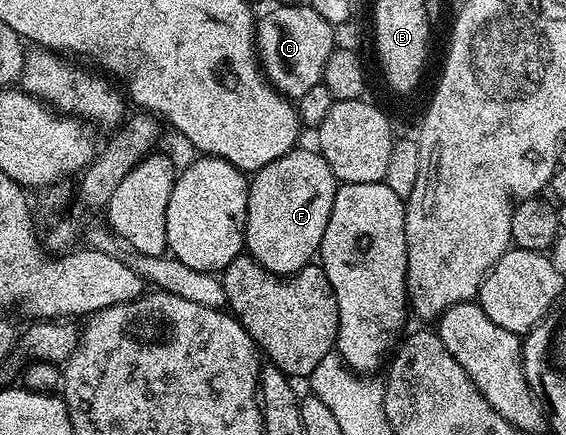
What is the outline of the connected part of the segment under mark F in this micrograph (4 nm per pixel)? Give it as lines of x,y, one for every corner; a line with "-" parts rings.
294,148
255,171
248,188
248,219
244,225
247,253
258,265
281,276
297,274
317,257
338,193
330,164
315,149
300,149

